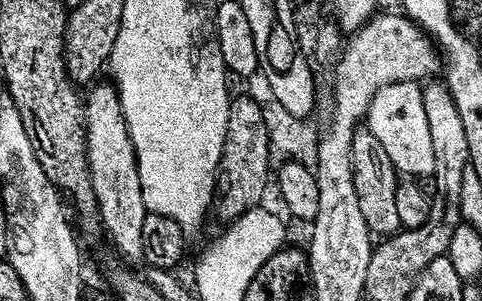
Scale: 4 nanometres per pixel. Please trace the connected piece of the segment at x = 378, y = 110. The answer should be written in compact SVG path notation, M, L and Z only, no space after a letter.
M407 79L382 86L373 95L366 116L366 128L382 143L386 154L392 160L393 167L401 174L432 175L436 171L436 159L434 143L430 141L430 123L426 119L424 94L421 86L416 86L412 81Z

